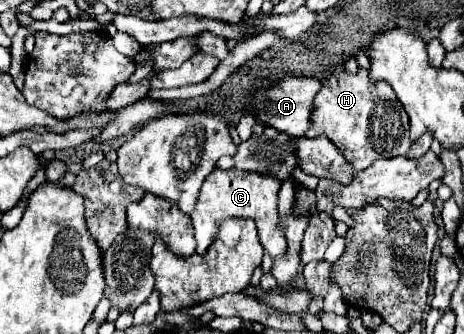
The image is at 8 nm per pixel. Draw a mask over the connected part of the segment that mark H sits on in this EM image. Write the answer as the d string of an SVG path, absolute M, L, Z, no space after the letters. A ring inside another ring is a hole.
M360 68L356 74L340 72L322 82L322 90L314 100L312 128L306 132L306 136L328 136L338 144L348 162L357 171L361 171L380 157L406 156L412 146L408 128L406 110L402 110L402 104L398 102L394 90L386 82L370 80L368 70ZM374 136L390 136L390 151L375 150L372 142L382 140Z

